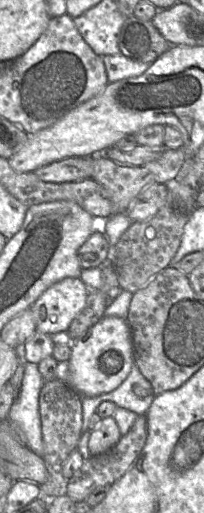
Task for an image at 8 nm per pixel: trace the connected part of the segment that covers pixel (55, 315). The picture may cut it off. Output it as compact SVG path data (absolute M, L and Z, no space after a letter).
M65 278L43 292L30 307L36 325L36 331L52 335L66 332L78 313L84 308L88 289L80 278Z

